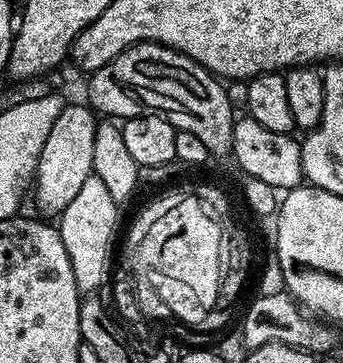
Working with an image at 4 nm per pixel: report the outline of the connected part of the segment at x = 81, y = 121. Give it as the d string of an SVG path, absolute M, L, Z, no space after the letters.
M65 103L62 114L54 121L54 127L46 138L46 146L42 146L42 154L38 158L34 189L36 188L36 204L48 218L59 217L60 213L70 206L70 201L82 190L86 178L94 173L94 134L98 116L87 103Z

